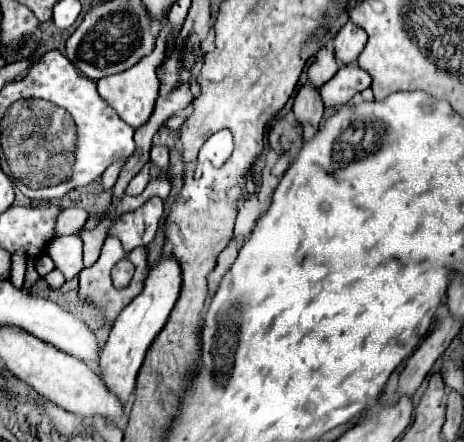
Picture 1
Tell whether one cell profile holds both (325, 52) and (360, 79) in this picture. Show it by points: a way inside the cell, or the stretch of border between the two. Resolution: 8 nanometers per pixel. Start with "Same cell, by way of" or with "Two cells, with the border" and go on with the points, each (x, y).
Two cells, with the border (320, 88), (322, 85), (325, 85), (328, 81), (330, 81), (330, 79), (332, 79), (334, 75), (336, 75), (339, 69), (339, 64)

